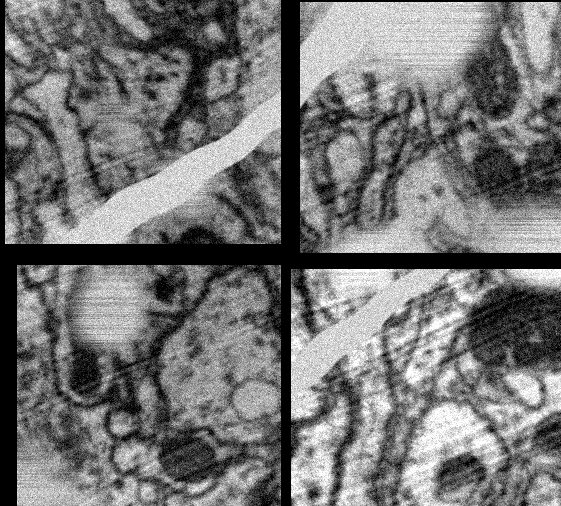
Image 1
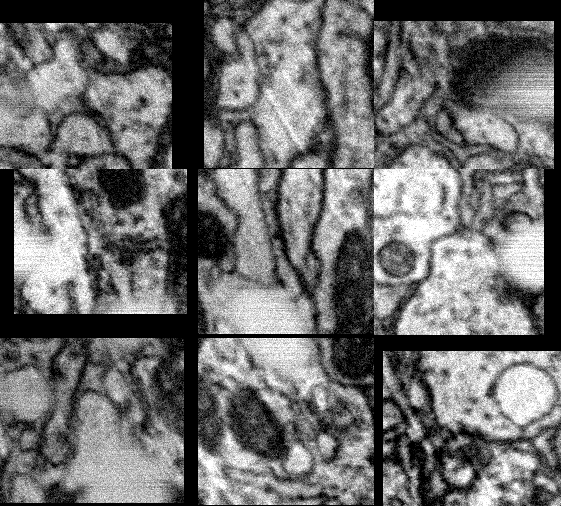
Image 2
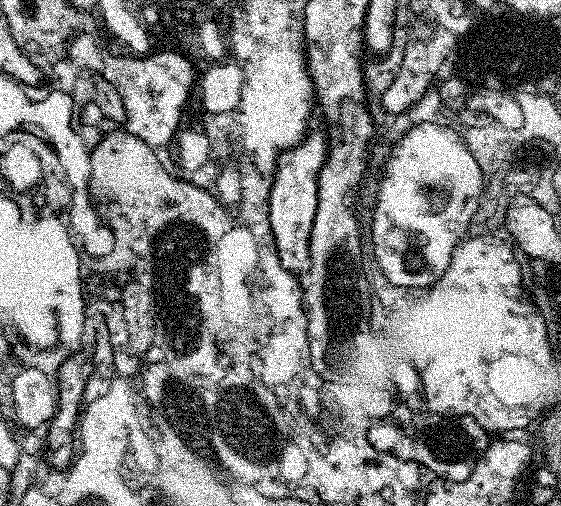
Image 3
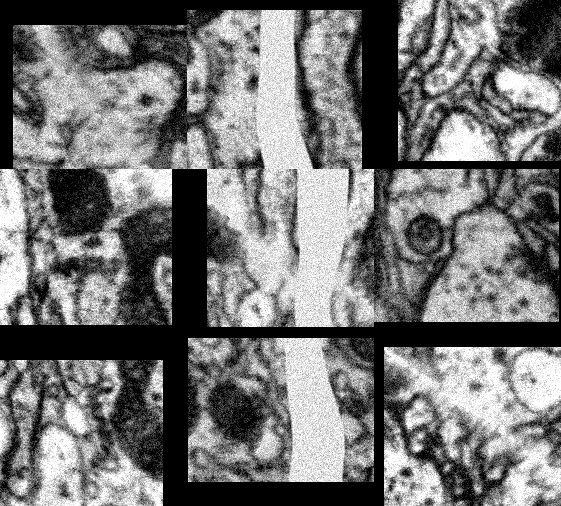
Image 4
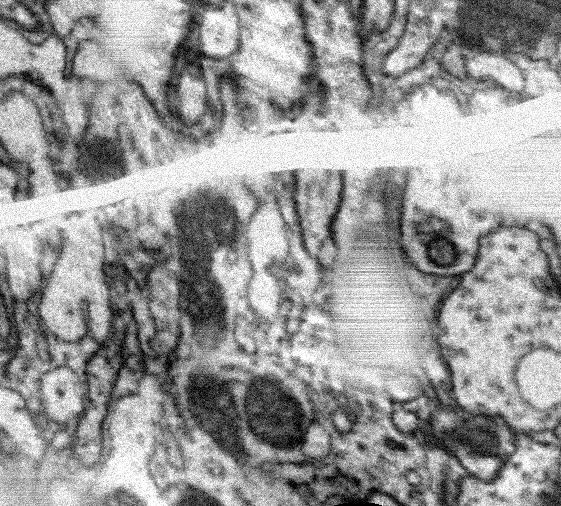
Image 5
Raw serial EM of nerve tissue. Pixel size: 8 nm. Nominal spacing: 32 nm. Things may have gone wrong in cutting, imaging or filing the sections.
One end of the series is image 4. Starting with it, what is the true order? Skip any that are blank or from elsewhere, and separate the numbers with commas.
4, 2, 5, 3, 1

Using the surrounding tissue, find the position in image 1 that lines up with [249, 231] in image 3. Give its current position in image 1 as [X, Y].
[268, 237]

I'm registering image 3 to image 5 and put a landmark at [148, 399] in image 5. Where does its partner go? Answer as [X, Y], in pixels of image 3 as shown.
[118, 400]

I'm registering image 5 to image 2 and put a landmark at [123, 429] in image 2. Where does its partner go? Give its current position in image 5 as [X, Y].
[157, 432]

